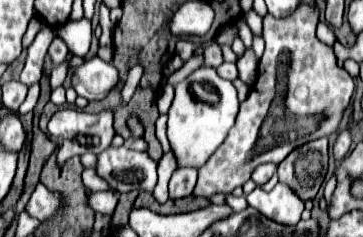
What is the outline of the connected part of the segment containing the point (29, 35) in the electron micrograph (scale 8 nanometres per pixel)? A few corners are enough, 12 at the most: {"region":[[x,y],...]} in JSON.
{"region":[[33,17],[29,23],[23,47],[33,43],[35,35],[45,27],[41,17]]}

